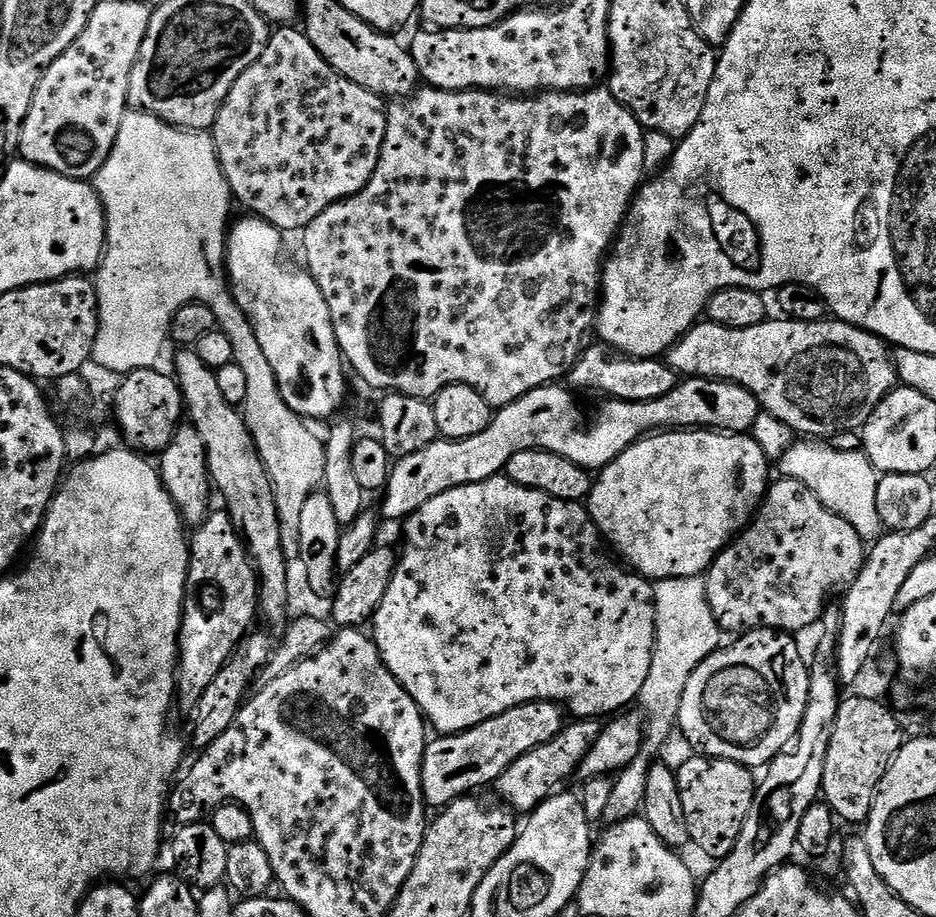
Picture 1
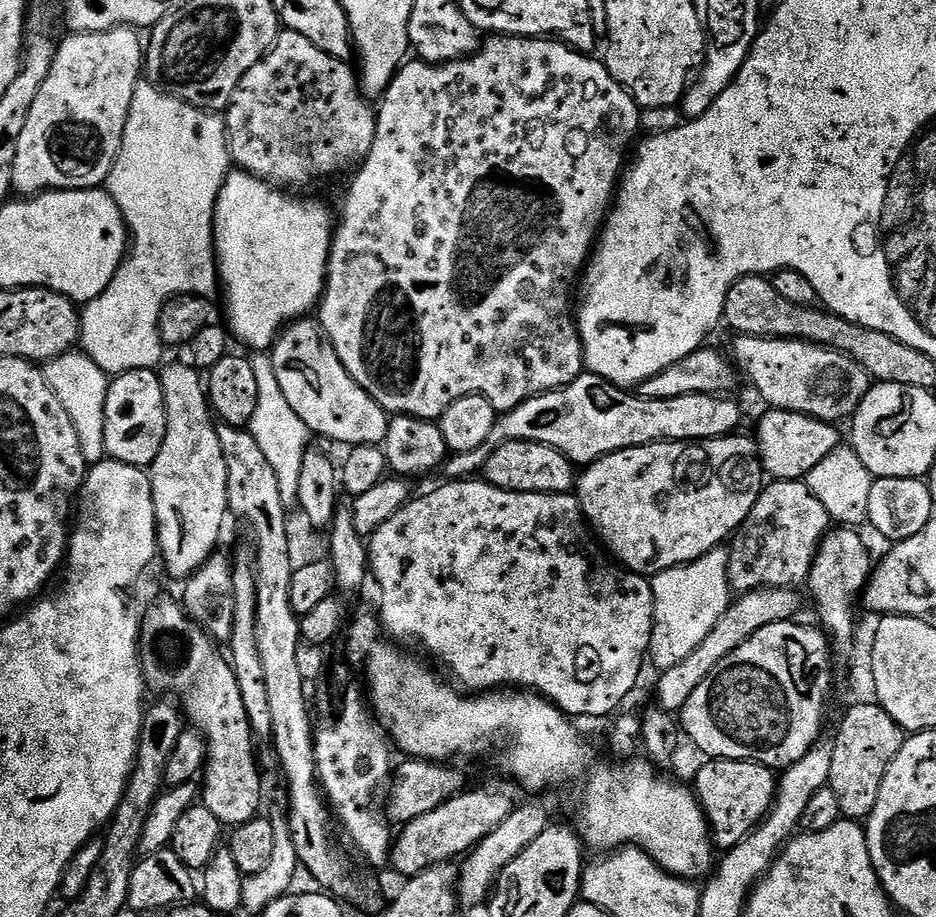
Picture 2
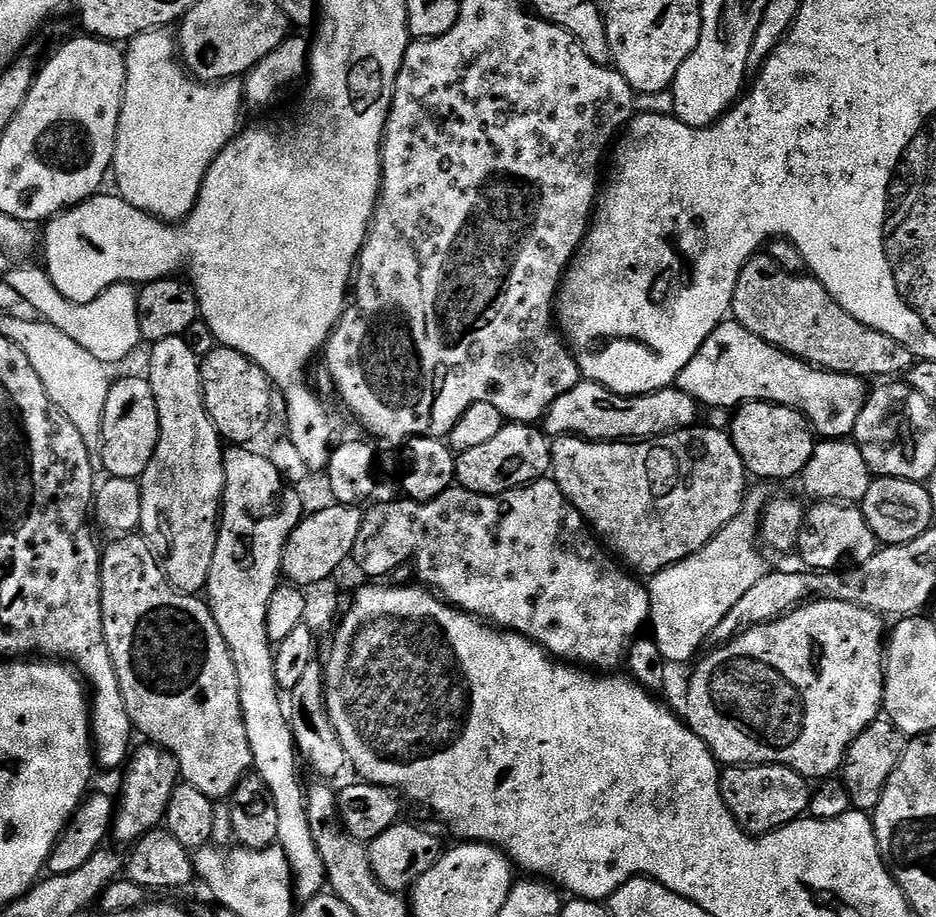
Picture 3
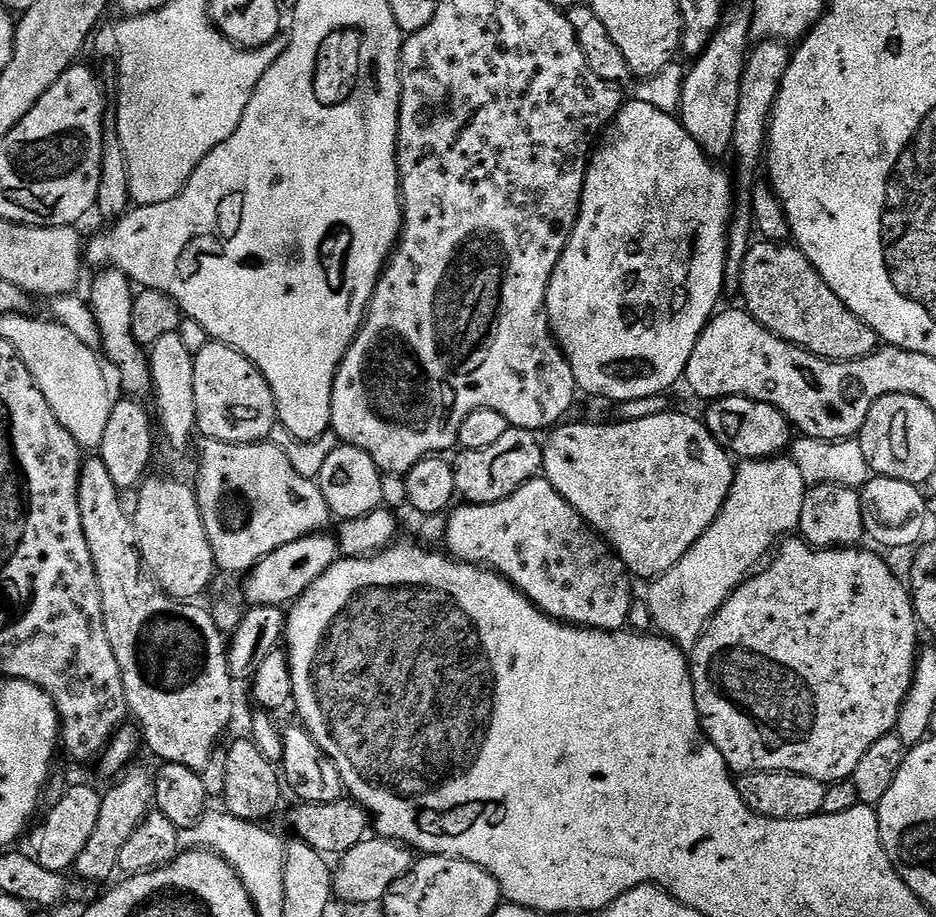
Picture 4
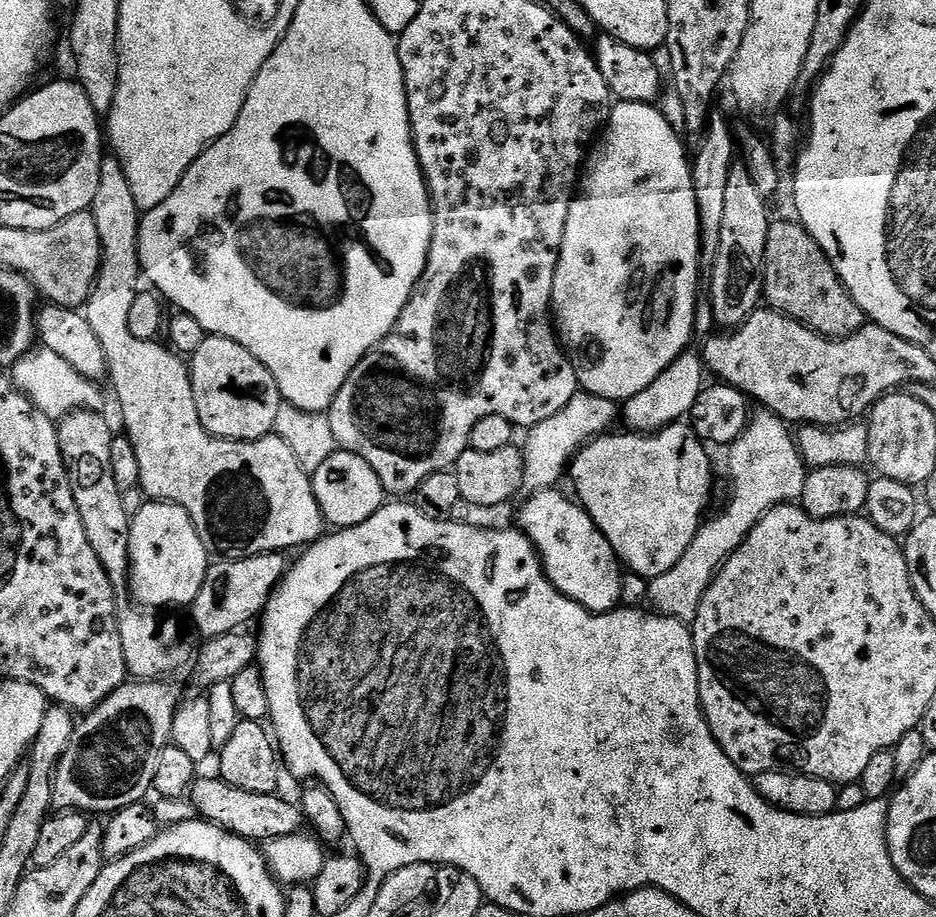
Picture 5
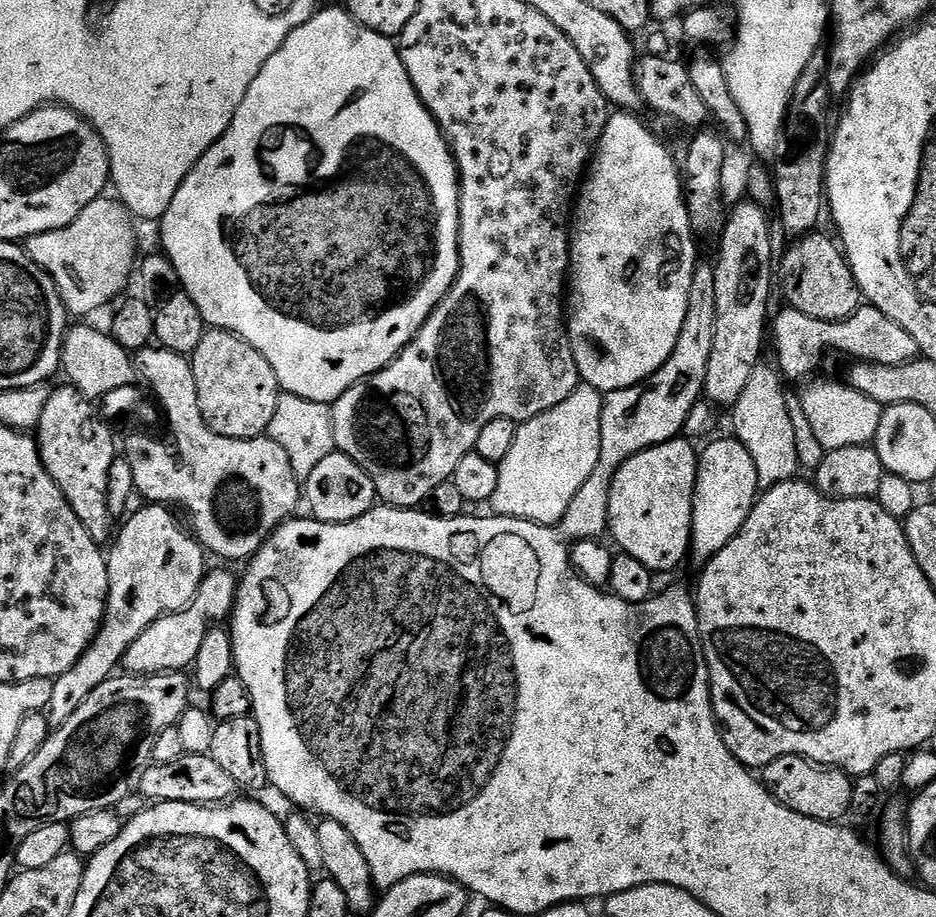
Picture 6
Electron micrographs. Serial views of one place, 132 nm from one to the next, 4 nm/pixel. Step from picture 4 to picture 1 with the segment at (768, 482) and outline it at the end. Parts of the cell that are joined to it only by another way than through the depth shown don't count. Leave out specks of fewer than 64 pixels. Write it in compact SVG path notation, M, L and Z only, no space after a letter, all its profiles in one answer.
M699 576L690 578L670 578L657 580L656 593L656 645L650 662L650 674L642 682L638 697L639 707L646 715L646 735L644 745L634 762L615 777L610 802L606 802L604 820L609 825L628 820L643 809L648 772L652 769L656 756L664 748L664 743L677 731L682 706L682 694L690 674L706 658L710 658L721 647L722 629L714 618L712 604L708 601L708 581Z

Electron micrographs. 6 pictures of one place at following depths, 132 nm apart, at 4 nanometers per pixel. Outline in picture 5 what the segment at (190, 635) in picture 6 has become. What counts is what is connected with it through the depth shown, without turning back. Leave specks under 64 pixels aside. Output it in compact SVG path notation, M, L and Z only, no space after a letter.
M267 552L245 560L221 559L220 564L209 567L198 598L190 605L191 623L201 637L211 638L230 634L235 628L243 628L255 621L264 611L272 592L284 579L285 557L279 552Z

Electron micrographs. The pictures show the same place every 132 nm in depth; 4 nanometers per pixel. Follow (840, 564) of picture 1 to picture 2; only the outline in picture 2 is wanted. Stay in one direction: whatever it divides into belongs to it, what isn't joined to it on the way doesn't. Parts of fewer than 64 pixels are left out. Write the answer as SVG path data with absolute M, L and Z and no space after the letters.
M772 480L760 492L754 510L731 537L728 577L733 593L760 588L794 588L807 585L818 546L830 530L826 506L814 498L804 480Z

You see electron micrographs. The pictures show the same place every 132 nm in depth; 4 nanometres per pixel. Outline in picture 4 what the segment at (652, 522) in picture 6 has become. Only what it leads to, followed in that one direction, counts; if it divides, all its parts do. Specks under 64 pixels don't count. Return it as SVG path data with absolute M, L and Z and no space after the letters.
M679 410L666 414L654 414L637 420L621 419L620 424L568 423L561 423L551 429L547 433L548 440L546 436L543 441L543 479L548 480L550 486L554 486L554 490L558 490L558 494L562 494L562 498L566 498L566 502L570 502L570 506L574 506L574 510L578 510L581 518L591 526L592 531L597 532L608 543L608 547L616 553L616 557L625 564L633 577L641 576L644 582L651 582L656 577L666 574L666 570L670 570L670 566L674 566L674 562L678 562L678 558L682 558L682 554L686 554L686 550L690 550L690 546L694 546L694 542L698 542L698 538L702 538L702 534L706 534L706 530L710 530L714 518L718 518L718 514L730 494L730 486L736 473L733 457L712 437L703 419L696 417L695 420L694 417L687 416L686 413L679 412Z

